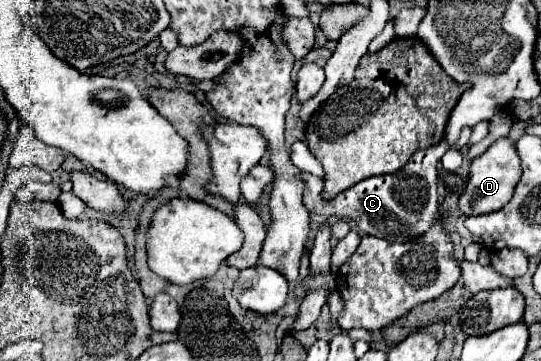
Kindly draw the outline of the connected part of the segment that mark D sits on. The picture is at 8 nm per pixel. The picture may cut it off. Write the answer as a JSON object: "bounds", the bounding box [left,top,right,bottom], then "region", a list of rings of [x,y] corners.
{"bounds":[459,138,521,216],"region":[[[499,138],[495,140],[485,154],[481,154],[479,158],[473,160],[471,164],[471,172],[469,172],[469,182],[465,192],[459,198],[459,208],[465,216],[481,216],[481,214],[489,214],[495,210],[501,210],[509,200],[511,194],[521,178],[521,158],[517,154],[517,146],[515,142],[511,142],[509,138]]]}

